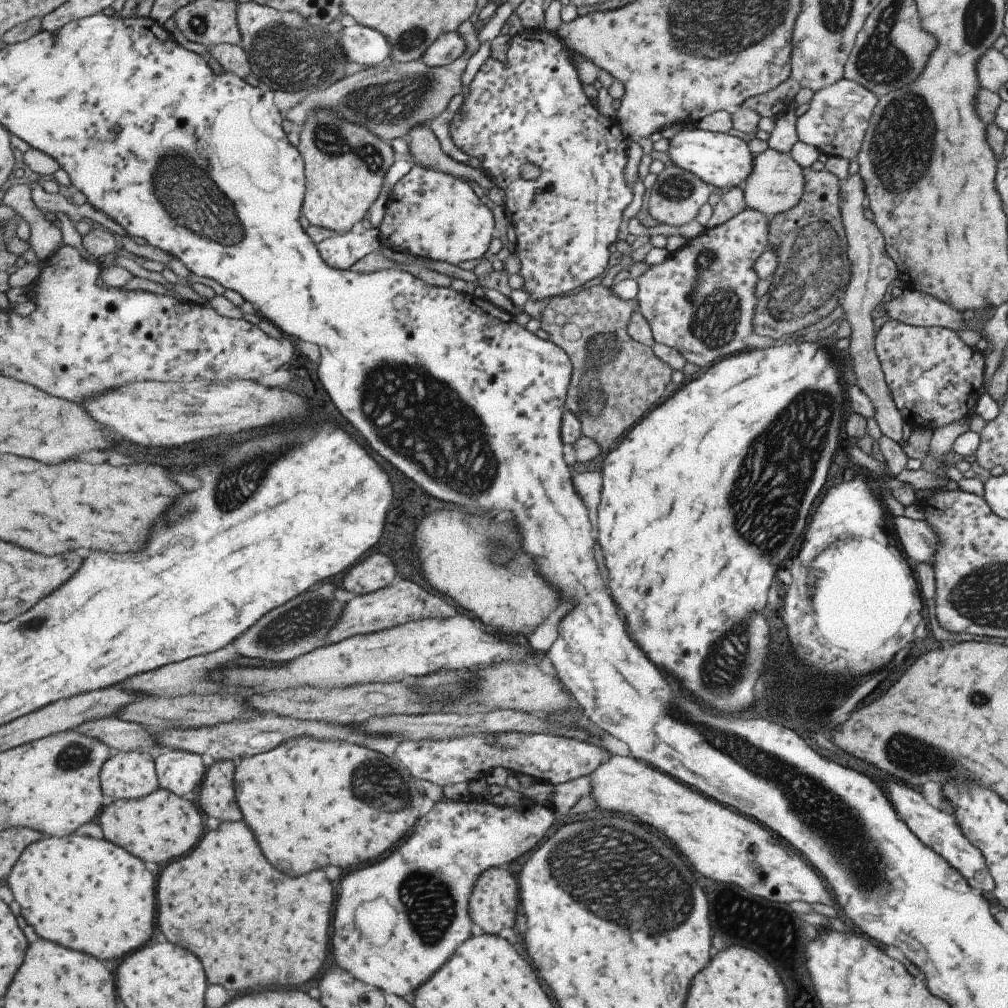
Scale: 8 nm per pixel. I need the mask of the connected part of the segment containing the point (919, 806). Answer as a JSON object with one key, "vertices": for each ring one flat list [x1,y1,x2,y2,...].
{"vertices":[[888,783,887,798,892,804,896,815,907,825,907,828,925,845,933,849,945,862,949,863,959,874,966,879,967,884,976,892,991,892,994,889,994,880,987,870,981,851,971,844,956,823,953,815,945,814,929,805,920,792,906,786]]}

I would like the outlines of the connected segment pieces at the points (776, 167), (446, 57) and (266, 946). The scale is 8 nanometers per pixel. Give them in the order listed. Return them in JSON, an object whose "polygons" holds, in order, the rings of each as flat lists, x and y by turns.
{"polygons":[[[767,149,753,158,750,173,743,180,742,195,747,209,759,211,763,216,773,216,788,211,799,202,803,190,802,168,790,155]],[[445,33,434,40,425,54,425,62,430,67,444,67,453,64,465,52,465,40,459,34]],[[225,822,219,830,209,832,191,856,165,868,165,874,159,878,157,896,161,900,161,916,157,916,157,920,169,942,181,942,181,946,197,952,197,956,201,956,201,948,213,956,221,950,221,956,225,954,225,958,201,956,201,960,209,972,209,980,229,990,233,988,233,992,261,992,261,988,309,988,307,982,313,980,327,964,335,888,329,882,325,870,301,878,281,874,265,858,255,834,245,822]]]}

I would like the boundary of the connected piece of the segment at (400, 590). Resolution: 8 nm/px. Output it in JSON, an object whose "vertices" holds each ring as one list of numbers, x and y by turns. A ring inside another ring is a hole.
{"vertices":[[399,580,368,595,356,595,345,603,342,612,339,620,328,632,325,645,340,643,357,635,368,635,413,621,446,619,457,614,457,610,445,598,427,592,425,588,421,588,411,580]]}

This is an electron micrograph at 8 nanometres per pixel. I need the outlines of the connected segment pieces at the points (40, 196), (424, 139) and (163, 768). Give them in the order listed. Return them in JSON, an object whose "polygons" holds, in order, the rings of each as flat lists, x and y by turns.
{"polygons":[[[42,188,37,190,33,196,33,202,39,210,51,216,55,211,60,211,68,216,68,219,72,222,76,222,85,216,95,218,99,222,100,226,105,229,110,229,113,233,116,233,123,237,127,232,116,222,111,220,104,212,101,212,86,200,81,205,75,205,66,199,63,195,58,193,47,193]],[[423,123,411,128,406,142,409,154,414,159,413,166,417,164,426,169,465,179,467,182,476,182,487,190,495,188,495,181,483,168,473,168,448,155,429,124]],[[178,749,164,750,156,758,160,788,180,797,191,794,205,778,205,763,201,755]]]}

